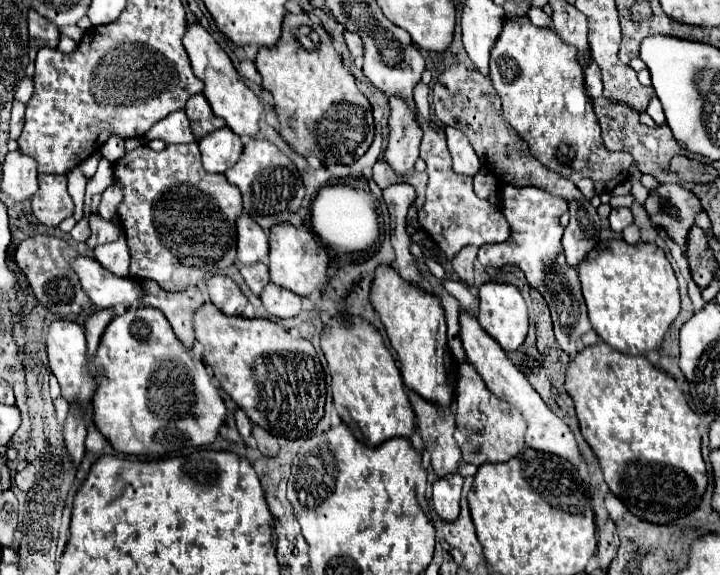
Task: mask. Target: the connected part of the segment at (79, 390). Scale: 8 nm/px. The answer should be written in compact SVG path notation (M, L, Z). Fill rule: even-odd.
M57 319L49 325L47 331L47 359L49 359L49 367L53 371L53 375L57 377L59 385L61 385L61 395L67 401L77 401L83 409L89 407L89 401L95 393L97 387L97 379L91 373L91 365L87 361L87 341L85 341L85 331L79 323L69 321L69 319Z

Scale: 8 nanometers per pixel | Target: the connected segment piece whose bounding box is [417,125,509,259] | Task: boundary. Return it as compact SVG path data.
M423 125L423 143L421 143L421 159L427 163L427 199L425 205L417 213L417 221L425 233L435 241L439 251L445 253L447 259L453 259L463 247L467 245L487 245L487 243L503 243L509 235L507 221L503 213L491 205L489 201L479 199L473 193L473 179L465 175L457 175L451 169L451 155L445 143L445 131L433 131L431 127Z

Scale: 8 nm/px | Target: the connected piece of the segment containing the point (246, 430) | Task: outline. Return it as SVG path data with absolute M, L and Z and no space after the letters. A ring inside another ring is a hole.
M239 407L235 409L235 423L237 423L237 429L239 429L243 439L251 437L251 421L249 421L249 417Z

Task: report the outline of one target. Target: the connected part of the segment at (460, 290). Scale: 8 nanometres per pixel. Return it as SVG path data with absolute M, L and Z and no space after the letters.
M449 279L447 281L443 281L443 287L451 293L451 295L455 295L457 299L459 299L459 305L461 305L461 309L473 309L475 307L475 303L477 303L477 299L471 295L471 291L463 285L463 283L451 283Z

